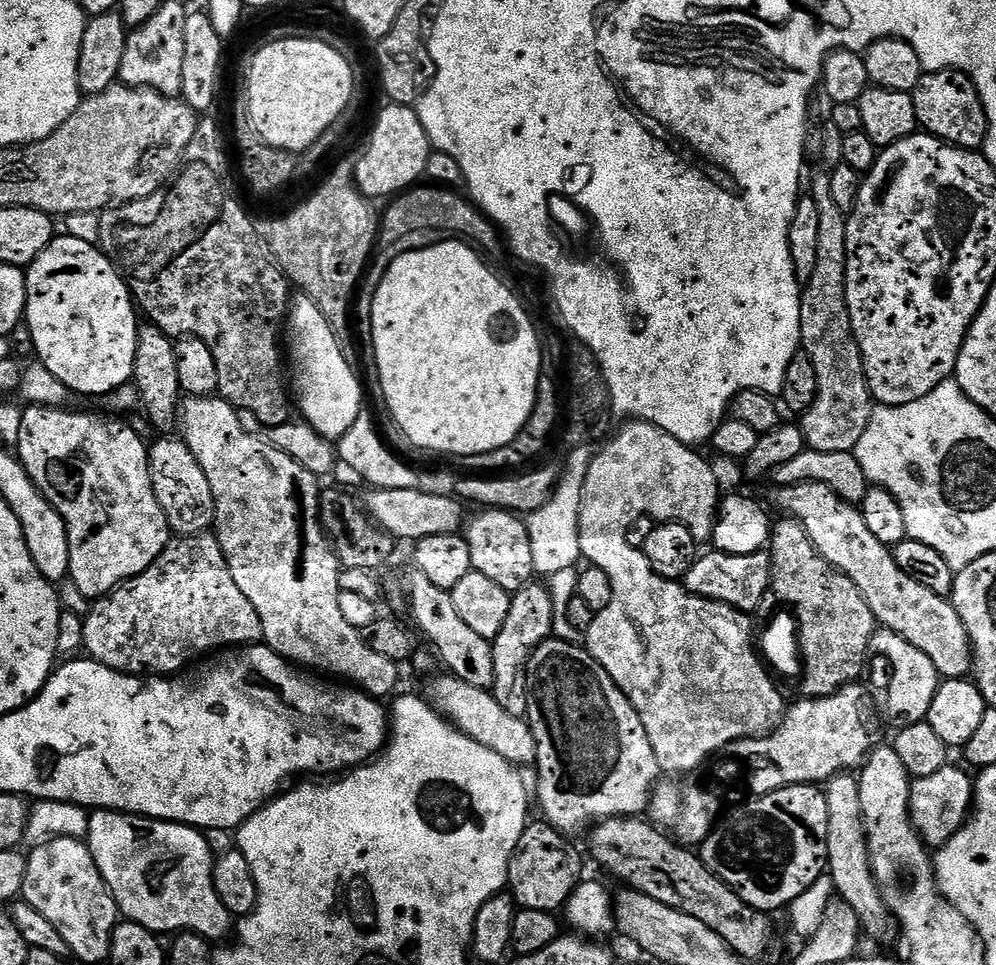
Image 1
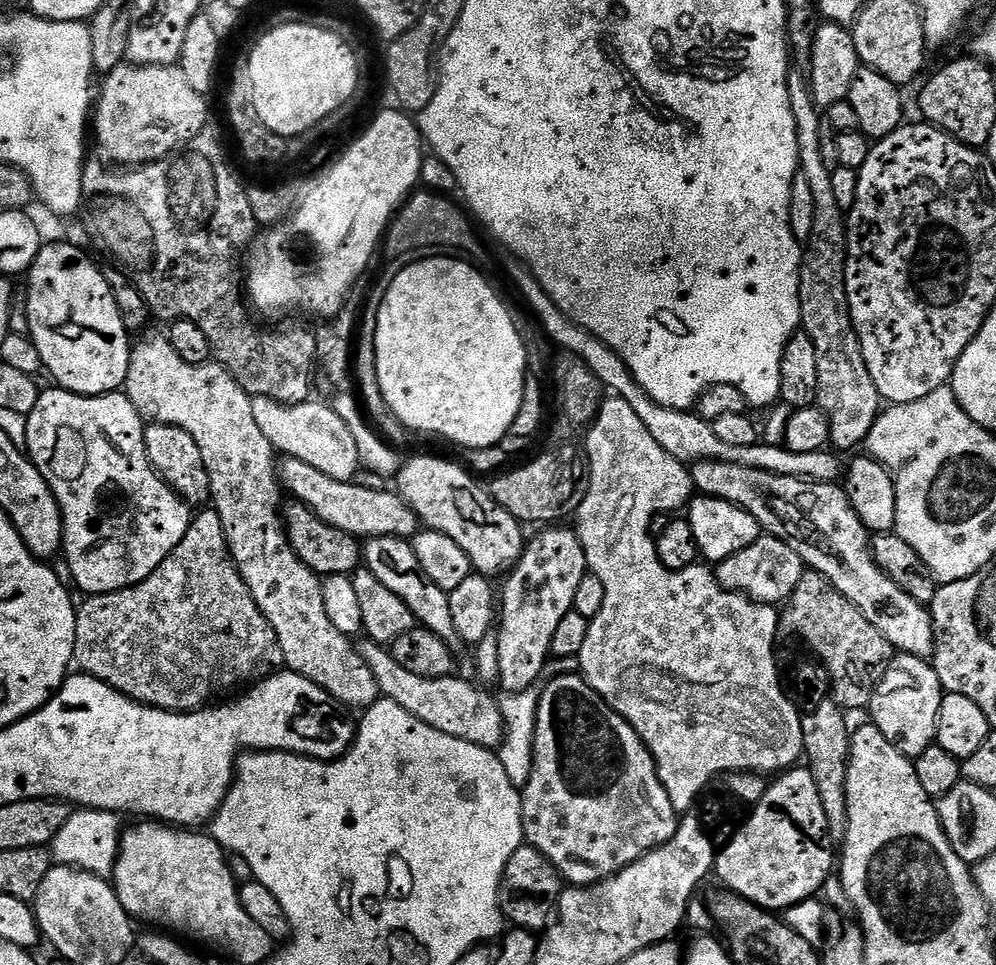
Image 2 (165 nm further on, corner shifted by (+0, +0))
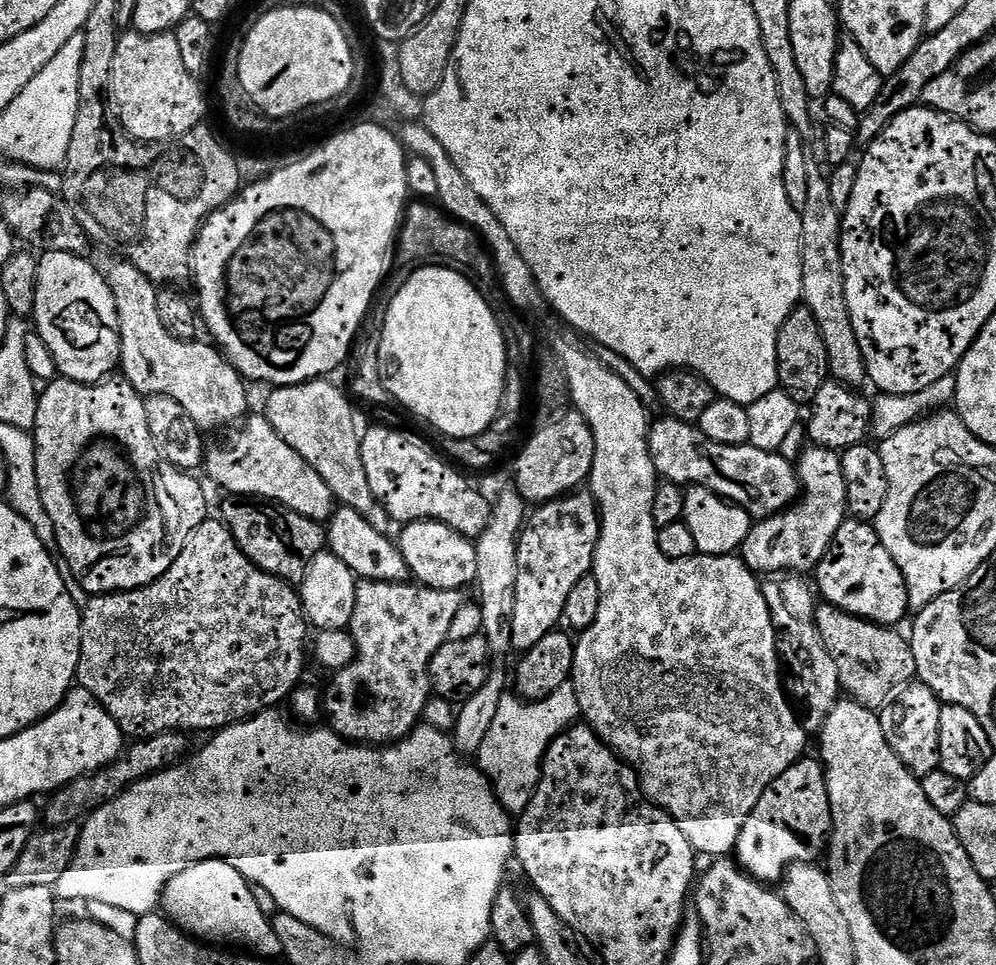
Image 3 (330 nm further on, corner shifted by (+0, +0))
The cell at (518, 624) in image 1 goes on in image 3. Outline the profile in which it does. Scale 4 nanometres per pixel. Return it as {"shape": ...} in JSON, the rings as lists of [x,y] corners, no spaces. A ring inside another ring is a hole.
{"shape":[[[577,490],[569,495],[539,505],[536,512],[527,517],[518,542],[518,587],[514,605],[514,630],[512,648],[523,654],[538,646],[546,634],[557,631],[566,610],[566,597],[574,585],[593,571],[596,562],[596,547],[600,537],[600,510],[596,499],[588,490]]]}

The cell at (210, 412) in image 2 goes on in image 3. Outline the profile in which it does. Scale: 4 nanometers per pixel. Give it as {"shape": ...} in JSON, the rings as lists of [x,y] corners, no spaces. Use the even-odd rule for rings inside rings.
{"shape":[[[112,259],[116,260],[103,265],[102,275],[114,294],[115,309],[118,310],[119,367],[123,379],[145,398],[174,398],[174,402],[182,405],[182,410],[190,414],[190,418],[201,430],[220,428],[223,424],[235,425],[249,411],[244,377],[224,357],[224,353],[211,343],[208,345],[196,340],[179,340],[167,333],[166,326],[159,320],[157,285],[128,260]]]}

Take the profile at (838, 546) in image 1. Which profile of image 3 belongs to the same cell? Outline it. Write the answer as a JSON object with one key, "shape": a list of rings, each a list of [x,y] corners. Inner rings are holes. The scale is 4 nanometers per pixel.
{"shape":[[[663,418],[651,425],[648,445],[657,473],[681,486],[709,488],[723,500],[745,508],[753,521],[777,516],[792,507],[802,492],[798,468],[779,451],[767,452],[746,444],[716,444],[705,440],[699,427]]]}

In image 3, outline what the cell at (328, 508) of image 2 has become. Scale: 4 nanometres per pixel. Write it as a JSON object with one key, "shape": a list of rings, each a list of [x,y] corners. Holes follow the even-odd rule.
{"shape":[[[263,414],[251,416],[232,430],[237,432],[230,433],[225,440],[207,445],[203,471],[208,471],[209,478],[218,487],[225,488],[225,493],[270,500],[311,520],[327,521],[334,512],[330,486],[322,482],[318,470],[314,470],[310,462],[303,460],[298,453],[290,450],[290,446],[286,446],[286,442],[282,442],[282,438],[278,438],[274,426],[270,426]]]}

